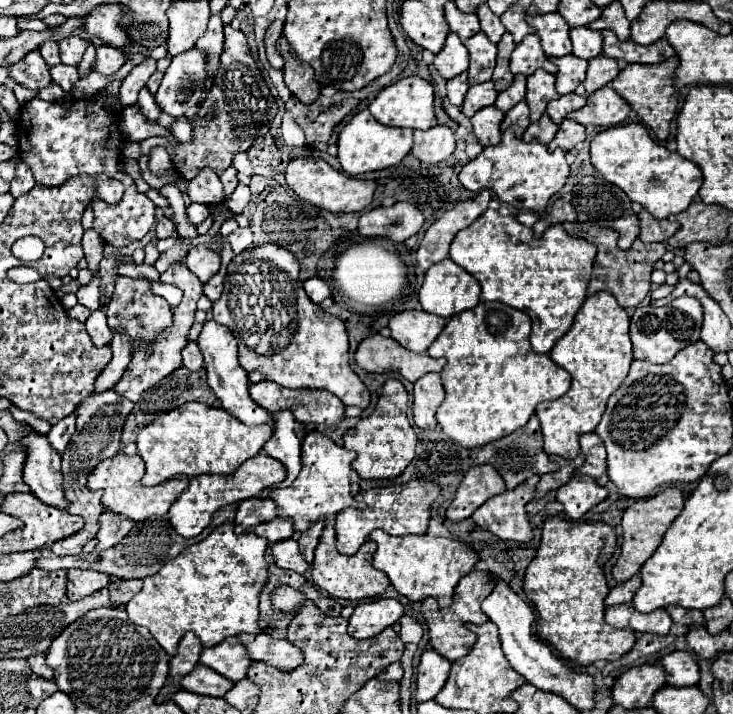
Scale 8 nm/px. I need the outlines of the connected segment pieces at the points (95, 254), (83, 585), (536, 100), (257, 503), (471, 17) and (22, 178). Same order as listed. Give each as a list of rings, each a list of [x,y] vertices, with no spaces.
[[[87,230],[85,236],[83,236],[83,250],[85,250],[85,260],[89,264],[89,270],[91,274],[95,276],[97,270],[99,270],[99,262],[101,262],[101,252],[103,252],[103,240],[97,232],[93,230]]]
[[[69,570],[67,574],[67,596],[69,600],[81,600],[85,596],[91,596],[93,592],[105,588],[111,580],[109,574],[93,572],[93,570]]]
[[[537,70],[527,78],[527,104],[531,108],[531,122],[537,122],[545,112],[547,104],[555,100],[559,94],[555,90],[555,74],[545,70]]]
[[[259,498],[243,500],[243,502],[239,502],[239,510],[235,516],[235,532],[245,534],[245,532],[253,530],[257,524],[269,522],[277,516],[279,516],[277,504],[271,498],[267,498],[267,500],[259,500]]]
[[[455,2],[445,4],[445,18],[449,22],[451,32],[457,32],[461,40],[467,40],[479,32],[479,18],[477,14],[465,14],[461,12]]]
[[[17,160],[17,168],[15,168],[15,178],[11,182],[11,196],[13,198],[19,198],[19,196],[25,196],[31,188],[35,186],[35,178],[31,176],[31,170],[21,162]]]

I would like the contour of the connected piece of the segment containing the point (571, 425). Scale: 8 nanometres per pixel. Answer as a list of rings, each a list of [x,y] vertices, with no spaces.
[[[597,292],[585,300],[575,316],[571,330],[563,338],[559,338],[559,342],[549,352],[555,364],[565,368],[573,376],[573,382],[569,392],[565,392],[561,398],[541,402],[537,406],[547,454],[575,458],[579,454],[579,436],[597,428],[609,396],[625,380],[633,362],[629,328],[629,314],[617,304],[615,296],[609,292]]]

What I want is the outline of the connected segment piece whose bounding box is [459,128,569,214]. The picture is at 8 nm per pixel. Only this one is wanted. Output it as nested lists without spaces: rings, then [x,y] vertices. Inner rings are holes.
[[[509,128],[505,130],[501,144],[497,146],[487,146],[477,158],[469,160],[461,172],[459,172],[459,182],[471,190],[493,190],[501,202],[509,204],[515,210],[531,210],[543,214],[547,208],[547,202],[553,194],[557,194],[565,180],[569,176],[569,164],[565,160],[563,150],[549,152],[545,144],[541,142],[523,142],[515,136],[515,132]]]

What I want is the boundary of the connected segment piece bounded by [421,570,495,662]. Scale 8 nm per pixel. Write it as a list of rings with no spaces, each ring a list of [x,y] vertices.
[[[473,570],[467,576],[463,576],[463,580],[457,584],[455,588],[455,596],[453,596],[453,604],[449,608],[439,608],[435,598],[425,598],[421,612],[425,616],[425,622],[429,626],[429,638],[431,638],[431,646],[445,658],[449,658],[451,662],[463,658],[477,642],[475,634],[467,628],[467,624],[483,624],[487,622],[487,616],[481,612],[481,602],[493,592],[495,588],[495,576],[489,570]]]

